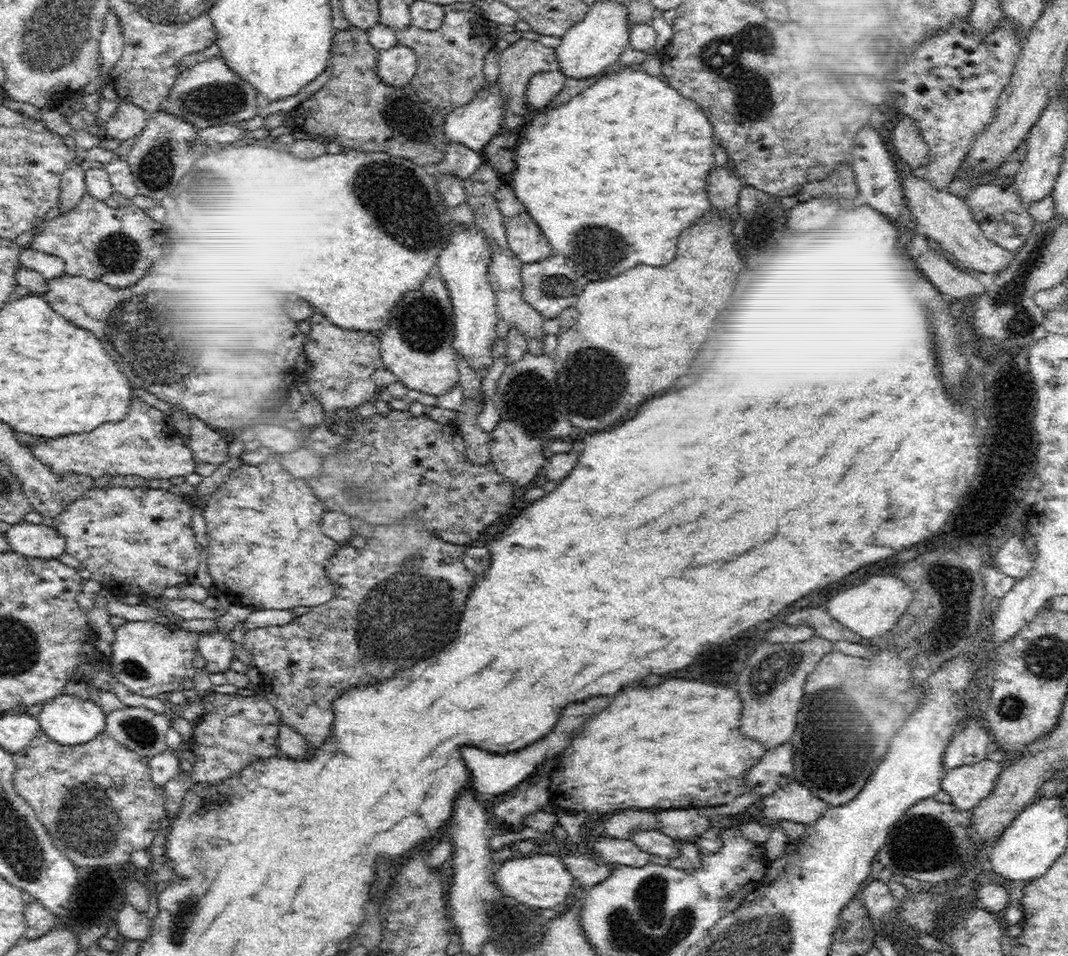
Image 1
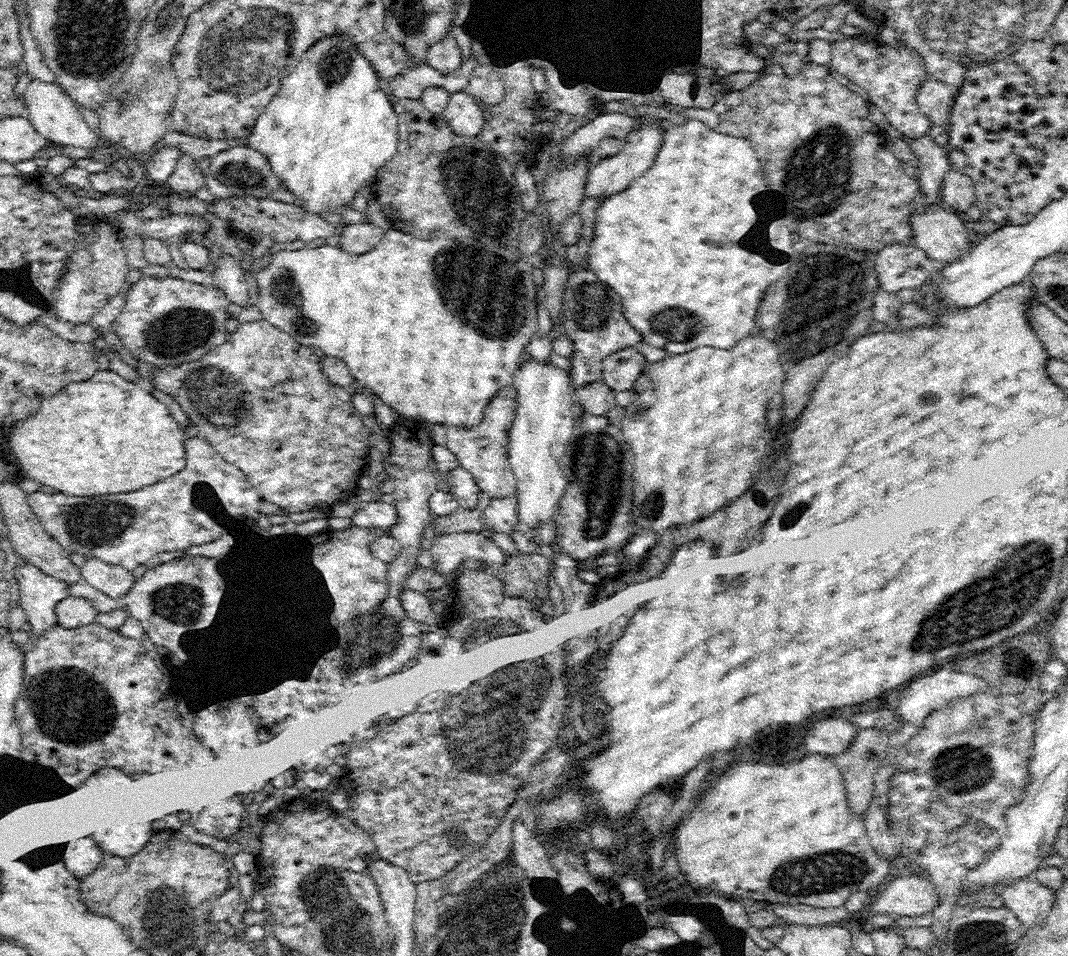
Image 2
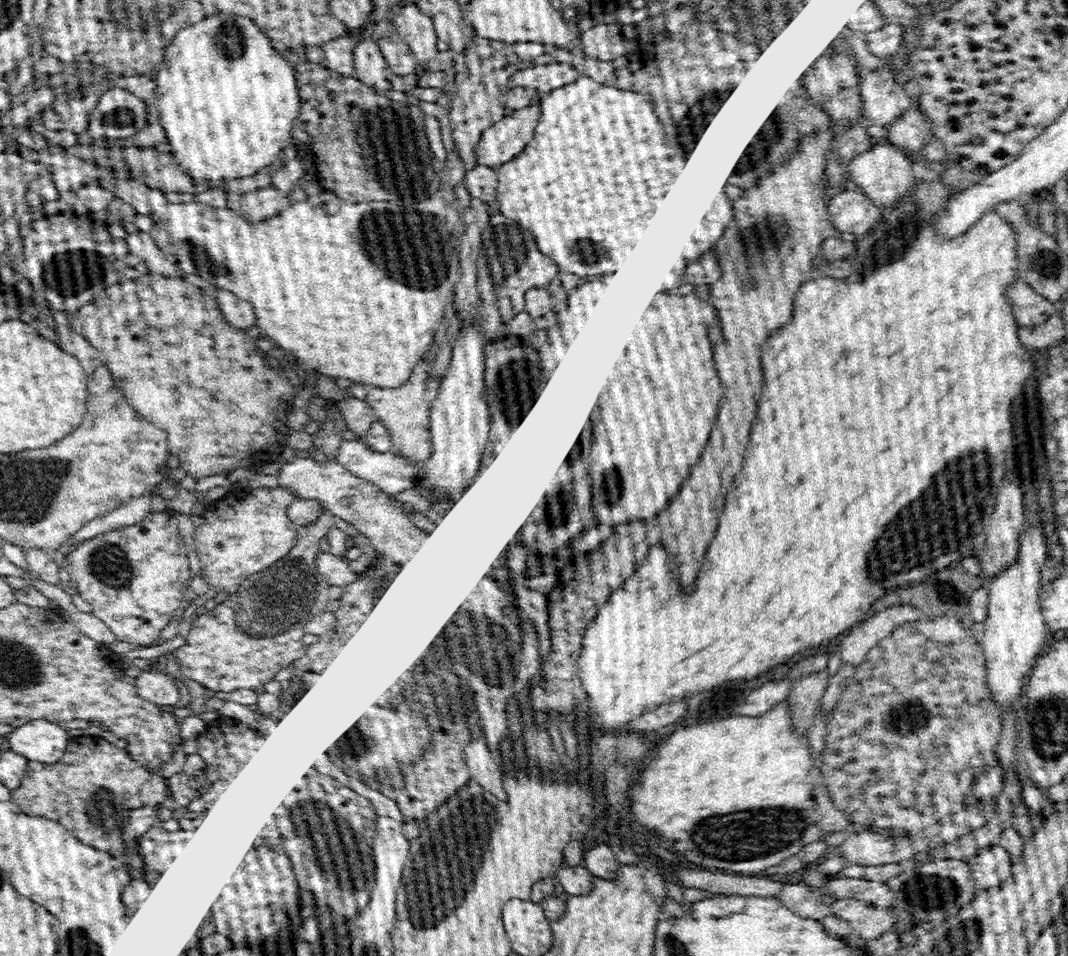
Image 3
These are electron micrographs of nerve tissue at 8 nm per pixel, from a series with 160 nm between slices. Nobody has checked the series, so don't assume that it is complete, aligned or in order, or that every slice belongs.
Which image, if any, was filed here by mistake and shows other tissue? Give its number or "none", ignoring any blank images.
none

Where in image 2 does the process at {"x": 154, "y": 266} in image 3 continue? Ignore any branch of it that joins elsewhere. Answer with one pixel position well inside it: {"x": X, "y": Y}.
{"x": 230, "y": 278}

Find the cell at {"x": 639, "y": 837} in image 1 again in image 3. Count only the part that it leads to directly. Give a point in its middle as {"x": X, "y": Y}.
{"x": 602, "y": 861}

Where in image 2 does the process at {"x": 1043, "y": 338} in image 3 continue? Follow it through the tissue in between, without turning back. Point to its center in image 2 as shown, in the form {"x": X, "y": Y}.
{"x": 1066, "y": 376}

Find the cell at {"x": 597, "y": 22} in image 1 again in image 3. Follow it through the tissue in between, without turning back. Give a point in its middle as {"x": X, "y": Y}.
{"x": 505, "y": 141}

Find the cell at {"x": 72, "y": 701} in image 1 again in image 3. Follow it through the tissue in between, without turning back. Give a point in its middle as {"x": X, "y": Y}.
{"x": 41, "y": 741}

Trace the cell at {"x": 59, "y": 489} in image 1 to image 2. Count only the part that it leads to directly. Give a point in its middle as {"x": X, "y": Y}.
{"x": 115, "y": 582}

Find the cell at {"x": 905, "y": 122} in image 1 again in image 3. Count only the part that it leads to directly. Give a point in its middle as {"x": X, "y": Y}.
{"x": 911, "y": 131}

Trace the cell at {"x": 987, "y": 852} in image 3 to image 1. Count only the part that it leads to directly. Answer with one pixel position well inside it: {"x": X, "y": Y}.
{"x": 969, "y": 786}

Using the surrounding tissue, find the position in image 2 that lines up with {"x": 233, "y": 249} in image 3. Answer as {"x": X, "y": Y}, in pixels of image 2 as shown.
{"x": 323, "y": 299}

